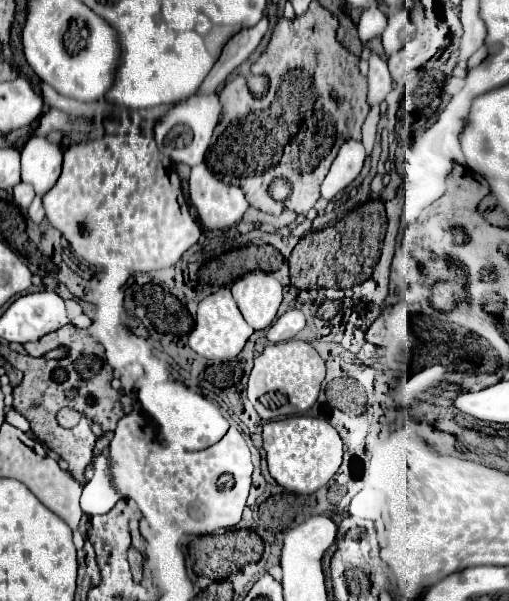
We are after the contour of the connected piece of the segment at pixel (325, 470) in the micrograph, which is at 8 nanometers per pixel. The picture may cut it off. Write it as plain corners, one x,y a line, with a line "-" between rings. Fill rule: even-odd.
293,415
263,425
263,449
271,477
291,493
311,495
329,483
337,473
343,457
343,441
339,433
323,417

